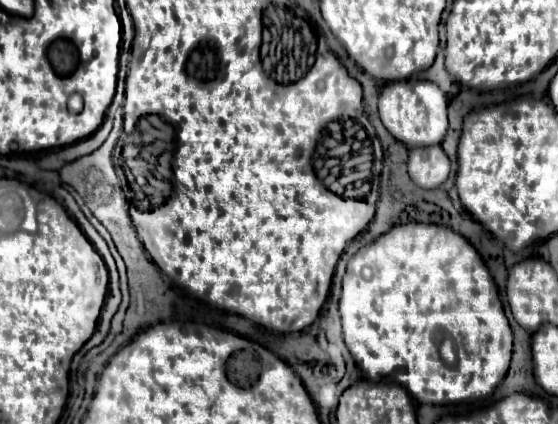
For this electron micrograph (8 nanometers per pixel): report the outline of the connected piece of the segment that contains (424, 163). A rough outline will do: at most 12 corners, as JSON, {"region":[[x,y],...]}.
{"region":[[442,146],[412,148],[408,174],[438,188],[450,172]]}

